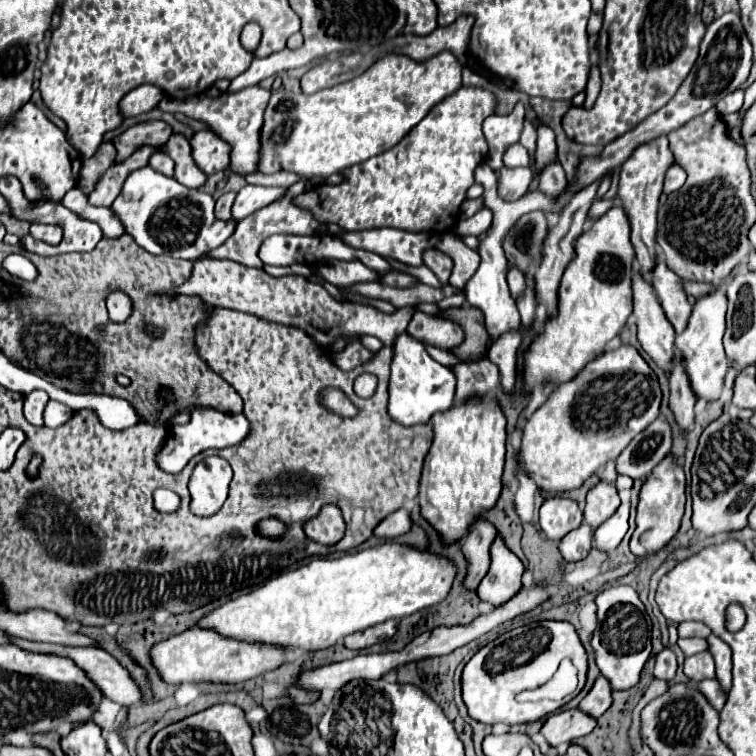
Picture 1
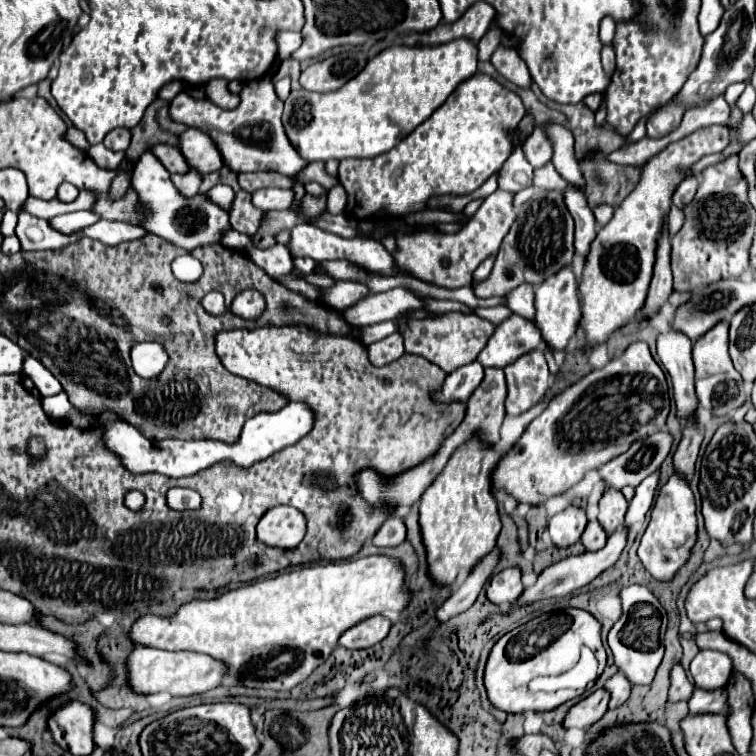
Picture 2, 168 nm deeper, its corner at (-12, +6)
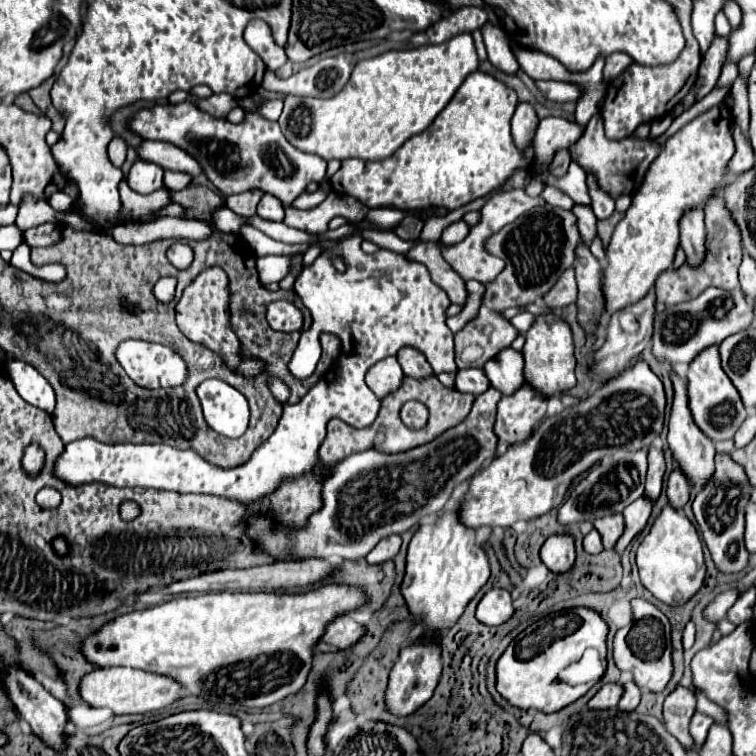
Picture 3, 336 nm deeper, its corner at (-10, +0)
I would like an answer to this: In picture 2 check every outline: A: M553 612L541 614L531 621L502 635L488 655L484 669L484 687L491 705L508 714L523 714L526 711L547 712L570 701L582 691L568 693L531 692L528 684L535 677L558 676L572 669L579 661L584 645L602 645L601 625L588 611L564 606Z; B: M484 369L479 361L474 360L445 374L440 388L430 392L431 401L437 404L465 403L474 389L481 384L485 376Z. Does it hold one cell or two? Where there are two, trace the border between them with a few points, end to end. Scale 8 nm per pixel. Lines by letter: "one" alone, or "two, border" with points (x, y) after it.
A: one
B: one

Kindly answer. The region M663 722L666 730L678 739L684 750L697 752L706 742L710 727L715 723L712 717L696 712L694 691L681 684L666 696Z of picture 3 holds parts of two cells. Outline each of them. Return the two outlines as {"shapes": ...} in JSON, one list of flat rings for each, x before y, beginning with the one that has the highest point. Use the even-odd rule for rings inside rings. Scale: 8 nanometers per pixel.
{"shapes":[[[678,684,677,687,666,696,663,703,663,722,666,730,678,739,681,747,687,751,697,751,699,748,689,733,689,723,696,712,696,696,692,689]],[[694,712,692,720,689,723,689,733,691,738,694,738,697,748,701,748,706,742,710,727,715,723,712,717,703,715,700,712]]]}

